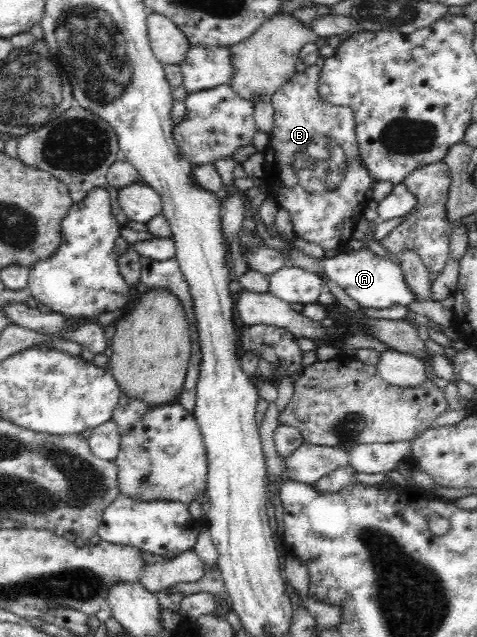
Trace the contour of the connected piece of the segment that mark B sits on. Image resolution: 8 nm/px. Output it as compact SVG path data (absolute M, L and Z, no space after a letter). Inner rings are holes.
M312 65L312 67L306 68L303 73L298 73L292 76L290 81L287 81L284 85L282 85L282 87L280 87L280 89L278 89L278 91L276 91L276 93L274 93L273 96L270 97L269 100L275 111L275 122L273 131L269 134L269 144L265 147L263 152L265 155L265 174L262 179L270 192L270 195L275 199L277 206L285 209L290 214L297 237L310 241L310 243L320 245L324 251L332 249L340 251L341 247L344 247L344 245L351 240L352 232L354 231L356 224L363 218L362 213L369 202L369 199L366 197L366 193L368 193L368 189L370 189L373 182L372 178L370 178L370 174L368 174L368 170L364 168L364 164L362 164L362 160L359 156L358 142L356 141L355 136L356 122L354 110L348 106L334 106L332 104L328 104L328 102L324 102L324 100L320 98L317 88L320 73L320 67L318 67L318 65Z

